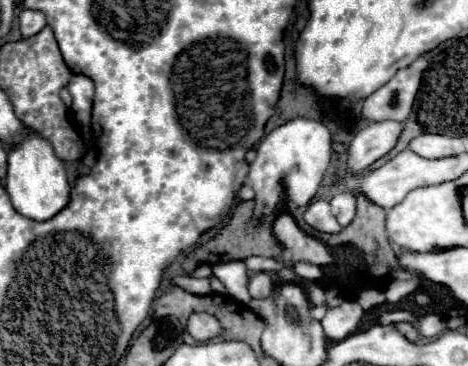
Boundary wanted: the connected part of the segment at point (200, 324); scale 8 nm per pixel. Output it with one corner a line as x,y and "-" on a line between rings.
194,314
188,320
188,332
194,336
194,340
206,342
220,334
220,324
210,314

